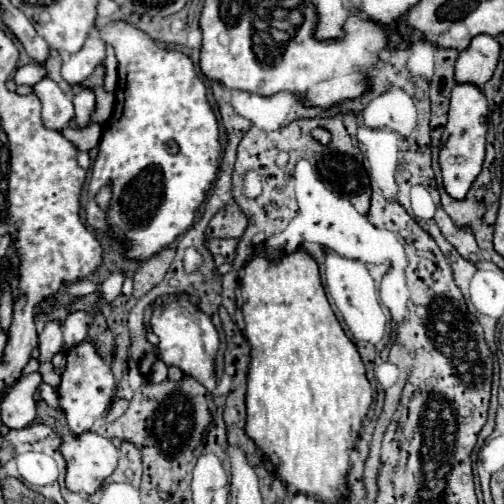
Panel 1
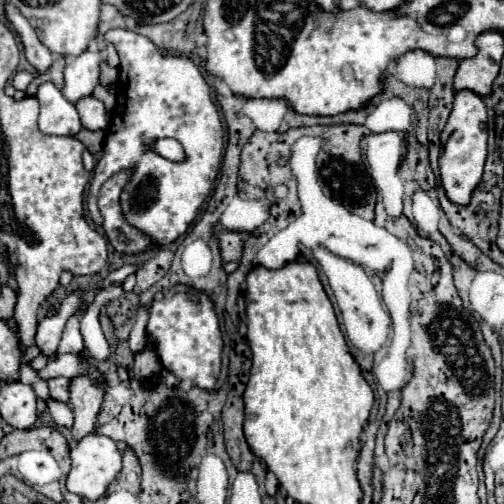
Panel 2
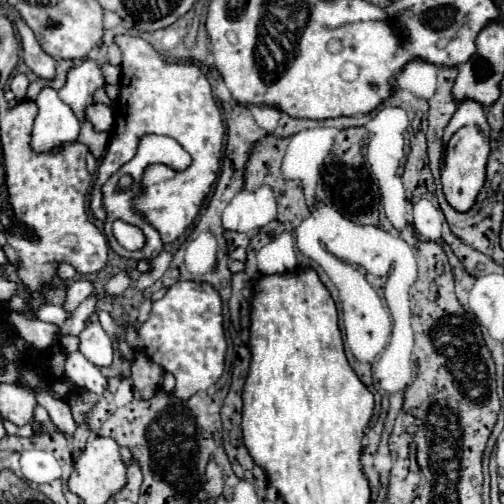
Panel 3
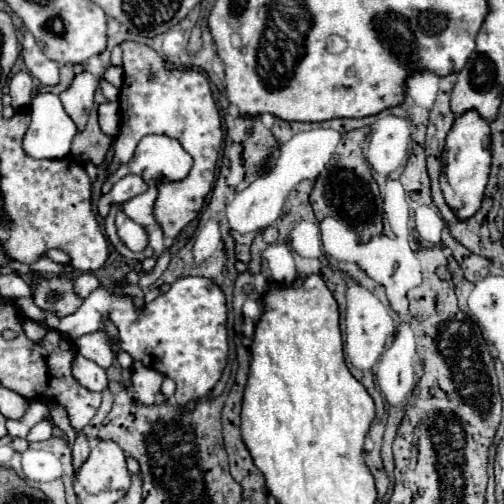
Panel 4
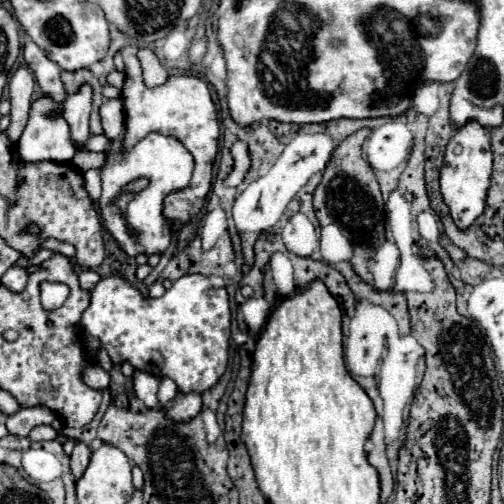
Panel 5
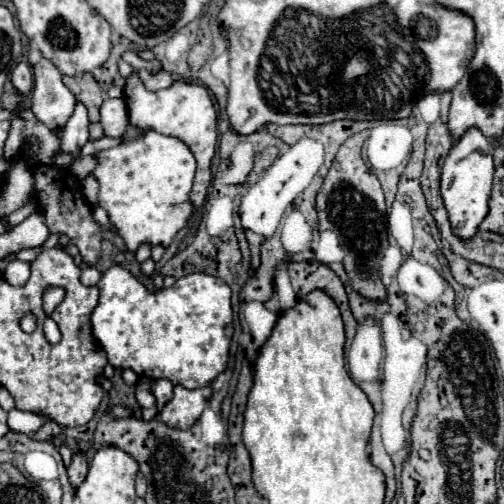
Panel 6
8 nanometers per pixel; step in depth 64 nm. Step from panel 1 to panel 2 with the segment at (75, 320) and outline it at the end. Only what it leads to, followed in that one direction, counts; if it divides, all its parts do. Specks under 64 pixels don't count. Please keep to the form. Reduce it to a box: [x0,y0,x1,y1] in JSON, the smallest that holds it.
[58,316,84,354]

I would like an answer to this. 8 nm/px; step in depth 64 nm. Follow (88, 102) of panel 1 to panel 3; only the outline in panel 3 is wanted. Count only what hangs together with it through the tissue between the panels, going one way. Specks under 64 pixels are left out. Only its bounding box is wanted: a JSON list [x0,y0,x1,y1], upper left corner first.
[86,104,114,132]

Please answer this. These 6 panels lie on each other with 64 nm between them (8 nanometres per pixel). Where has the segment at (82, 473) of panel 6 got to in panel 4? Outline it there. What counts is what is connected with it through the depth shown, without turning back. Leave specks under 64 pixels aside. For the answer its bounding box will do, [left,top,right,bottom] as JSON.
[72,436,90,470]

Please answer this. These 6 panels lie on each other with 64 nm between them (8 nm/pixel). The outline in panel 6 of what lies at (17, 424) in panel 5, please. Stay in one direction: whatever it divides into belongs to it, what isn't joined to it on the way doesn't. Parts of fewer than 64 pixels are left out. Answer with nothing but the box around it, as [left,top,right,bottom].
[8,408,48,434]

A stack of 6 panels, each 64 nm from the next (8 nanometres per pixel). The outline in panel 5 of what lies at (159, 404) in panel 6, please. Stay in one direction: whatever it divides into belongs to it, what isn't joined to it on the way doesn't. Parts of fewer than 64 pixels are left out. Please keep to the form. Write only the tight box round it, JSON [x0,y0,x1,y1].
[158,378,176,408]

